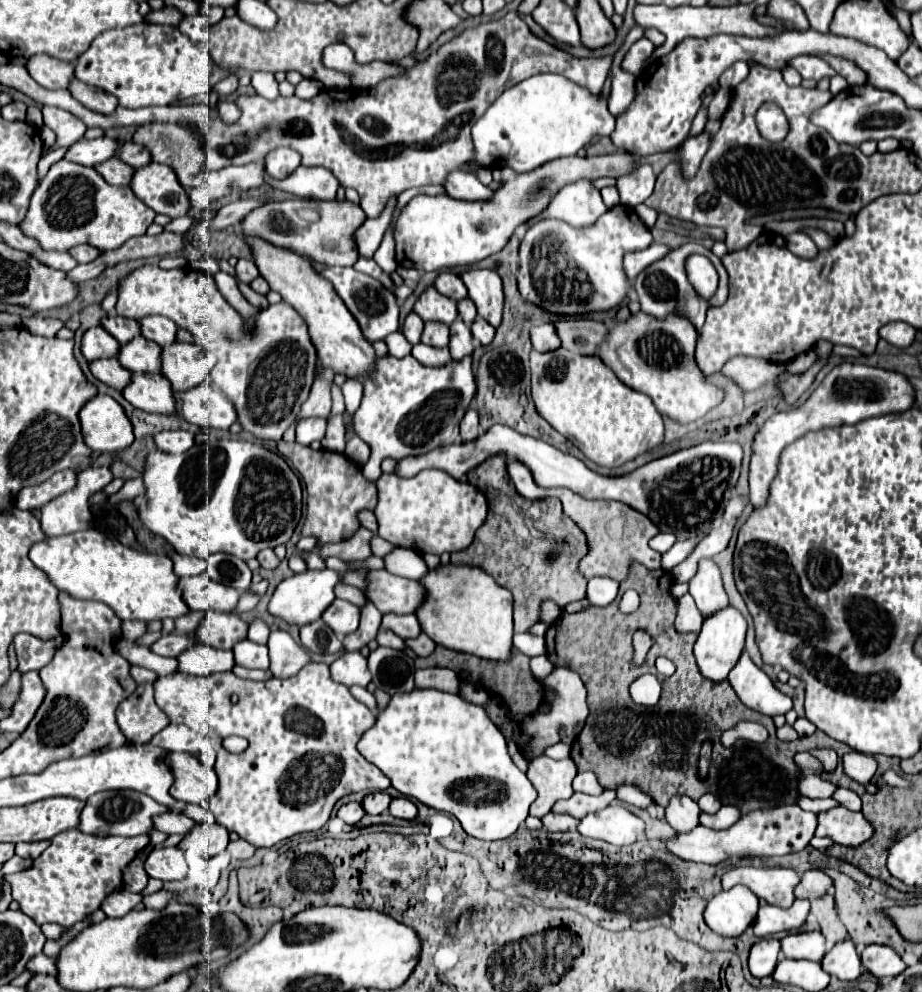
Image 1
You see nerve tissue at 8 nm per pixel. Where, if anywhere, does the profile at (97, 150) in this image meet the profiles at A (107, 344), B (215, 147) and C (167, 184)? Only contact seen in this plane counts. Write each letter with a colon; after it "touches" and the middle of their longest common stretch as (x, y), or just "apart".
A: apart
B: apart
C: apart

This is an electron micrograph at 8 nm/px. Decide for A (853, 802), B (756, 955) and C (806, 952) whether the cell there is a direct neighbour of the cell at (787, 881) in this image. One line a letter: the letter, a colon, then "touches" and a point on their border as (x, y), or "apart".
A: apart
B: apart
C: apart

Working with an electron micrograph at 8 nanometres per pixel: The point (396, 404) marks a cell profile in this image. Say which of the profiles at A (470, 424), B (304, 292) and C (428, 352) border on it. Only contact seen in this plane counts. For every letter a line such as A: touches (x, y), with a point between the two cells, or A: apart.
A: touches (460, 421)
B: touches (370, 371)
C: touches (428, 365)

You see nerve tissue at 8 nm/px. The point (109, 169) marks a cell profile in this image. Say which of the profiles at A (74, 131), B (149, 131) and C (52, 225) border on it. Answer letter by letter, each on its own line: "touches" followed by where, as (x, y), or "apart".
A: apart
B: apart
C: touches (105, 180)

